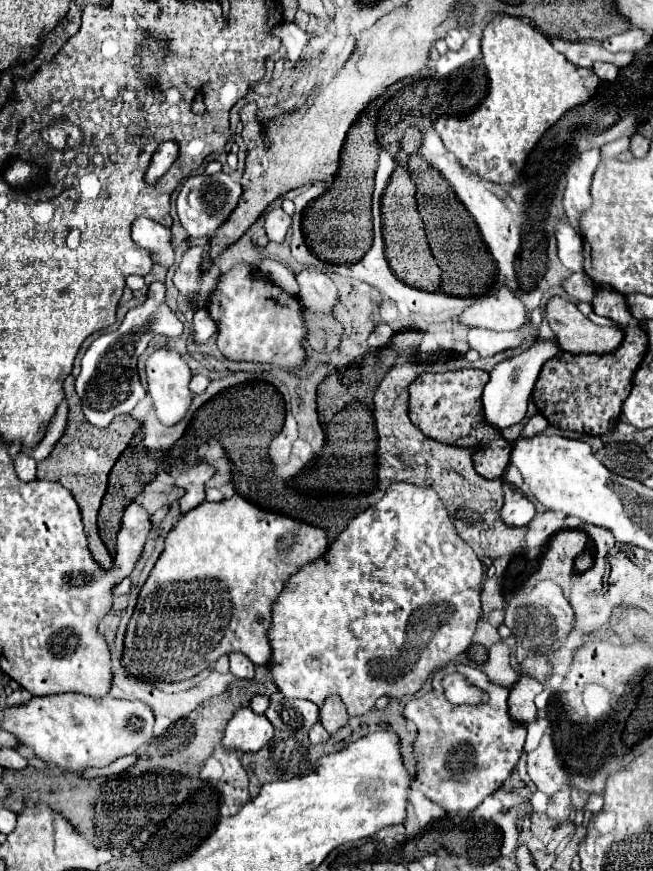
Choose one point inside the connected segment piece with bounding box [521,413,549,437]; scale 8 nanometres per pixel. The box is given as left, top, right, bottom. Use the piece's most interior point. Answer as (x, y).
(537, 423)

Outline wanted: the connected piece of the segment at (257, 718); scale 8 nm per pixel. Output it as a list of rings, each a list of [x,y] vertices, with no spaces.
[[[249,707],[239,709],[229,721],[223,737],[227,751],[255,753],[273,737],[273,727],[263,715],[255,715]]]

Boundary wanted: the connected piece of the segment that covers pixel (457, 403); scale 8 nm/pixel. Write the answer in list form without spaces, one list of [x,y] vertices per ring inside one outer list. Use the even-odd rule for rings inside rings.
[[[463,369],[463,371],[447,371],[447,373],[427,373],[421,375],[411,385],[411,421],[419,427],[427,437],[459,447],[479,445],[479,453],[473,457],[475,471],[485,479],[501,479],[505,467],[509,465],[511,443],[505,443],[501,431],[489,427],[483,417],[481,393],[483,385],[489,380],[489,373],[479,369]]]

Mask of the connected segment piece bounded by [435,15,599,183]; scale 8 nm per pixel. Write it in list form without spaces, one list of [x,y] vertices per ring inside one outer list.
[[[495,15],[481,35],[481,53],[483,53],[483,65],[487,69],[487,95],[483,103],[467,117],[441,117],[435,123],[437,133],[441,135],[445,147],[457,157],[457,161],[475,171],[481,179],[493,181],[493,183],[515,183],[521,177],[521,171],[525,167],[527,155],[535,147],[535,143],[541,139],[541,135],[561,119],[561,115],[581,103],[587,103],[589,97],[595,93],[595,87],[599,85],[597,75],[593,69],[577,67],[565,59],[563,53],[555,51],[549,37],[527,23],[521,17],[511,15]]]

